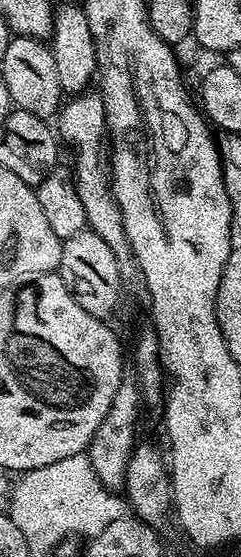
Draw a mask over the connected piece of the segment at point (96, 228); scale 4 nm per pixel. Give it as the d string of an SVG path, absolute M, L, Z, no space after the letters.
M79 93L61 107L56 120L56 130L61 141L68 142L74 150L72 172L77 194L81 198L82 208L86 214L87 227L94 234L98 234L98 238L102 238L106 246L110 246L114 258L120 263L121 273L128 274L128 271L133 271L134 257L130 242L126 238L126 226L122 226L122 210L118 210L118 202L112 193L110 176L105 164L107 128L104 103L97 93L90 93Z

